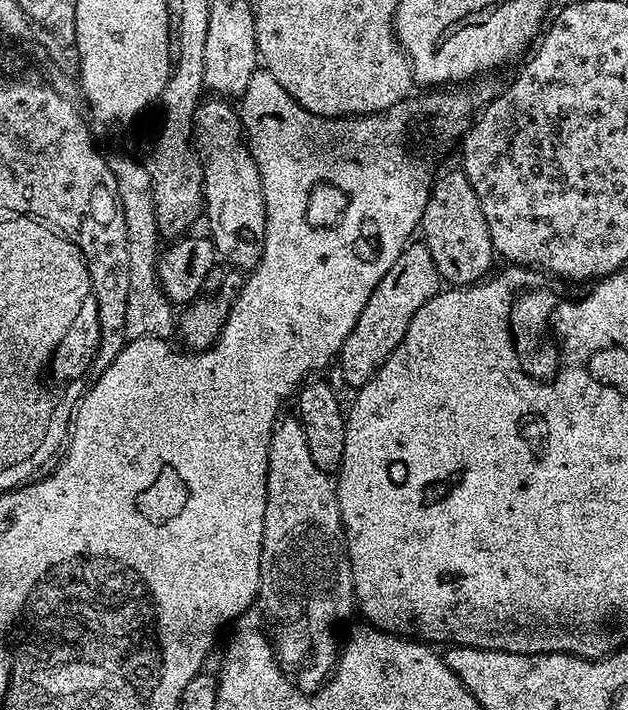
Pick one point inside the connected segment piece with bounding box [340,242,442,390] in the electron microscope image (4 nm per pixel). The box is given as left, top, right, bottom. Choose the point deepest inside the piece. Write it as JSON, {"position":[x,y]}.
{"position":[413,280]}

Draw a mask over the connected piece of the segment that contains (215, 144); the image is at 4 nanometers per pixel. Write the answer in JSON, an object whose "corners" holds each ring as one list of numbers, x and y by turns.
{"corners":[[208,98,196,109,192,120,192,134,198,145,198,155,204,165,204,208,212,245,221,257,229,260,231,267,237,270,251,270,258,266,264,249,266,234,266,202,262,194,262,178,258,174,258,166,254,162,254,154,248,149,244,134,244,124,240,121,239,111,232,108,227,99]]}

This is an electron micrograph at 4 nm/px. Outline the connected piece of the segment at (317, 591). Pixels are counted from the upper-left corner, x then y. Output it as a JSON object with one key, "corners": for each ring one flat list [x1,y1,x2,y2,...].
{"corners":[[287,416,281,417,280,420,277,421,275,429,271,434,270,454,268,455,268,477,266,478,266,518,264,519,264,525,262,526,262,558,260,559,260,590,258,593,258,600,261,605,264,603,264,608,266,611,268,611,269,618,273,620,272,632,270,628,270,639,274,645,276,658,280,662,280,669,284,671,285,676,287,676,288,679,291,680,292,683,295,684,296,687,299,688,302,692,311,694,318,691,320,688,323,688,326,681,329,679,329,677,331,677,336,667,338,653,342,648,341,637,340,640,338,637,336,637,336,631,339,630,340,624,346,623,347,620,351,618,352,612,354,616,354,609,357,607,356,591,354,590,354,582,352,581,352,567,348,561,348,548,344,544,344,527,342,526,340,507,338,506,338,498,336,497,336,485,334,483,333,477,329,475,329,473,318,470,318,466,314,466,314,458,310,458,310,446,306,446,305,430,301,426,299,419,294,416,292,416,292,418,287,418]]}

